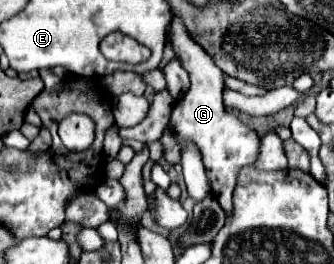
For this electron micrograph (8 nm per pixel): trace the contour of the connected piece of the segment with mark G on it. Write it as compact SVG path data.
M174 17L170 21L170 39L172 39L172 47L174 47L182 67L190 75L192 85L190 85L188 93L174 105L170 121L160 137L160 143L164 149L162 157L170 165L180 163L180 155L182 155L180 139L192 141L200 151L208 181L212 185L212 193L218 195L218 203L222 205L222 209L228 215L232 215L232 191L234 191L238 169L242 165L256 163L258 153L260 153L258 151L260 137L252 135L252 129L248 125L244 125L234 111L228 111L224 107L224 101L222 101L224 73L214 65L212 59L208 59L206 51L202 51L202 47L198 47L198 43L194 43L194 39L190 39L186 35L186 29Z

